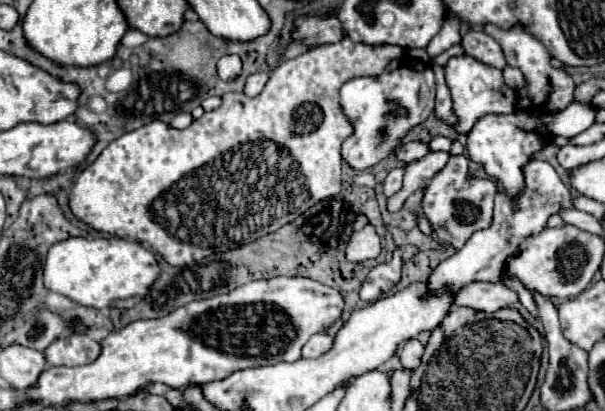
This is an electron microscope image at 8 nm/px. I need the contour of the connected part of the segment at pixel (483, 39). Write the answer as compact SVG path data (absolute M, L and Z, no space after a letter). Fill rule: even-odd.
M469 30L463 36L461 46L463 46L465 54L477 58L479 62L483 62L487 66L493 66L493 68L499 68L499 70L503 70L507 66L501 46L489 34L485 34L485 32Z

